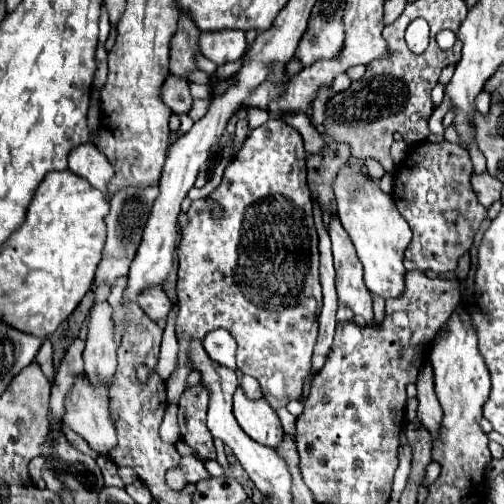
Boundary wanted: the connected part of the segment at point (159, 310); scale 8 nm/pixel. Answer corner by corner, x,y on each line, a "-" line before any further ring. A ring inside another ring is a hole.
155,285
151,289
147,289
147,293
141,293
137,303
153,321
167,317
169,309
171,309
171,301
165,295
165,291
161,287
155,287

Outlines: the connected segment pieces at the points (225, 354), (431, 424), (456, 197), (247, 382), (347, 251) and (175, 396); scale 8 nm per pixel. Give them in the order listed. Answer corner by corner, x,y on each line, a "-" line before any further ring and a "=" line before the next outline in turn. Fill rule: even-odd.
213,329
213,333
207,333
207,337
203,339
203,347
213,361
229,369
235,369
237,345
235,345
235,339
225,329
=
429,361
423,365
423,369
419,369
419,377
415,385
417,385
417,399
419,399
417,417
431,431
433,439
437,439
443,413
441,413
441,405
433,391
433,367
=
449,141
439,143
415,143
409,145
407,157
401,165
397,165
397,171
393,175
393,201
397,211
403,215
403,219
409,223
413,231
413,239
405,251
405,269
419,269
419,271
435,271
435,273
447,273
455,271
457,259
469,251
473,237
481,225
481,221
487,217
487,209
479,205
473,189
471,179
473,165
469,159
469,153
=
245,375
245,377
241,379
241,387
245,389
245,395
247,395
249,399
261,399
261,397
263,397
263,391
261,391
259,381
257,381
255,377
=
331,215
329,235
333,243
335,285
337,285
339,301
347,305
353,313
365,317
369,325
375,325
373,309
371,309
371,295
363,283
363,265
355,253
355,247
351,245
351,239
347,237
347,231
337,219
337,215
=
179,349
179,367
173,373
173,377
167,381
167,399
169,399
169,403
173,403
173,405
179,403
179,397
185,391
185,377
189,373
191,373
191,369
181,367
181,349

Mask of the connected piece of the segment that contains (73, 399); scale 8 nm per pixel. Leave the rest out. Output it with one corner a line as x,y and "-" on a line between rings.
79,377
67,393
63,423
81,435
101,455
115,445
115,427
109,419
107,389
95,389
87,377

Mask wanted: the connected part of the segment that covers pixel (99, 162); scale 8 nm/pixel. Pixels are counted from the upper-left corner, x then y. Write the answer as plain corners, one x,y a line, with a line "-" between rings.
91,143
79,145
71,151
69,169
79,177
87,179
95,189
99,189
105,195
107,195
107,185
115,175
115,169
111,169
107,157
103,157
103,153
99,153
99,149

